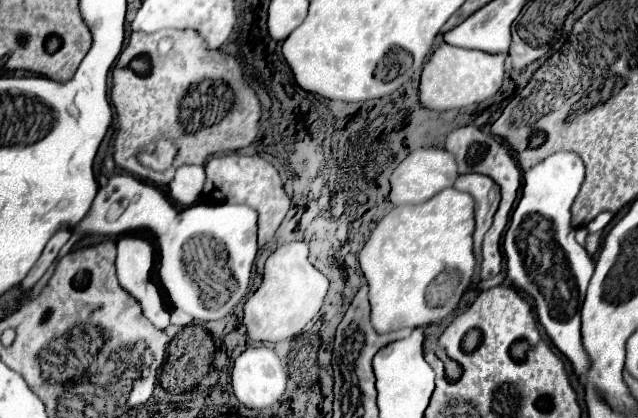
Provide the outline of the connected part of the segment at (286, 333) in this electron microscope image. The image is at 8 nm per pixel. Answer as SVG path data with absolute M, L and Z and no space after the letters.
M304 241L298 243L286 243L278 247L268 259L264 267L264 279L258 291L244 303L244 325L248 329L248 335L252 341L268 341L268 343L278 343L284 339L294 339L302 333L304 325L308 325L322 309L324 297L328 293L328 277L320 273L312 263L308 261L308 245Z

